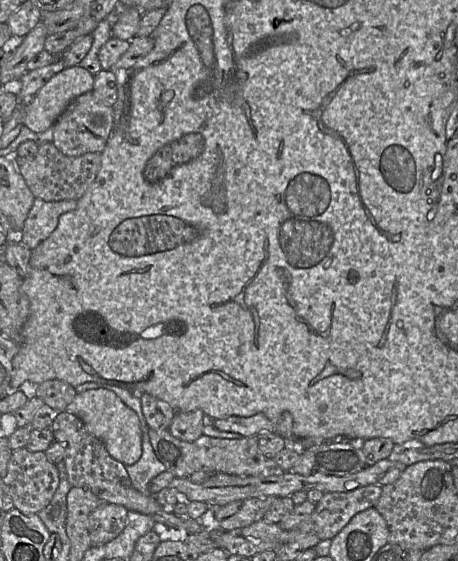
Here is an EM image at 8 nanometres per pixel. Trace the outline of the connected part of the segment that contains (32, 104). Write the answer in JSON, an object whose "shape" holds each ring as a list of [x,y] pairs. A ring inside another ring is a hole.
{"shape":[[[66,67],[26,103],[23,125],[36,133],[53,127],[60,115],[76,97],[93,90],[94,76],[85,68]]]}

